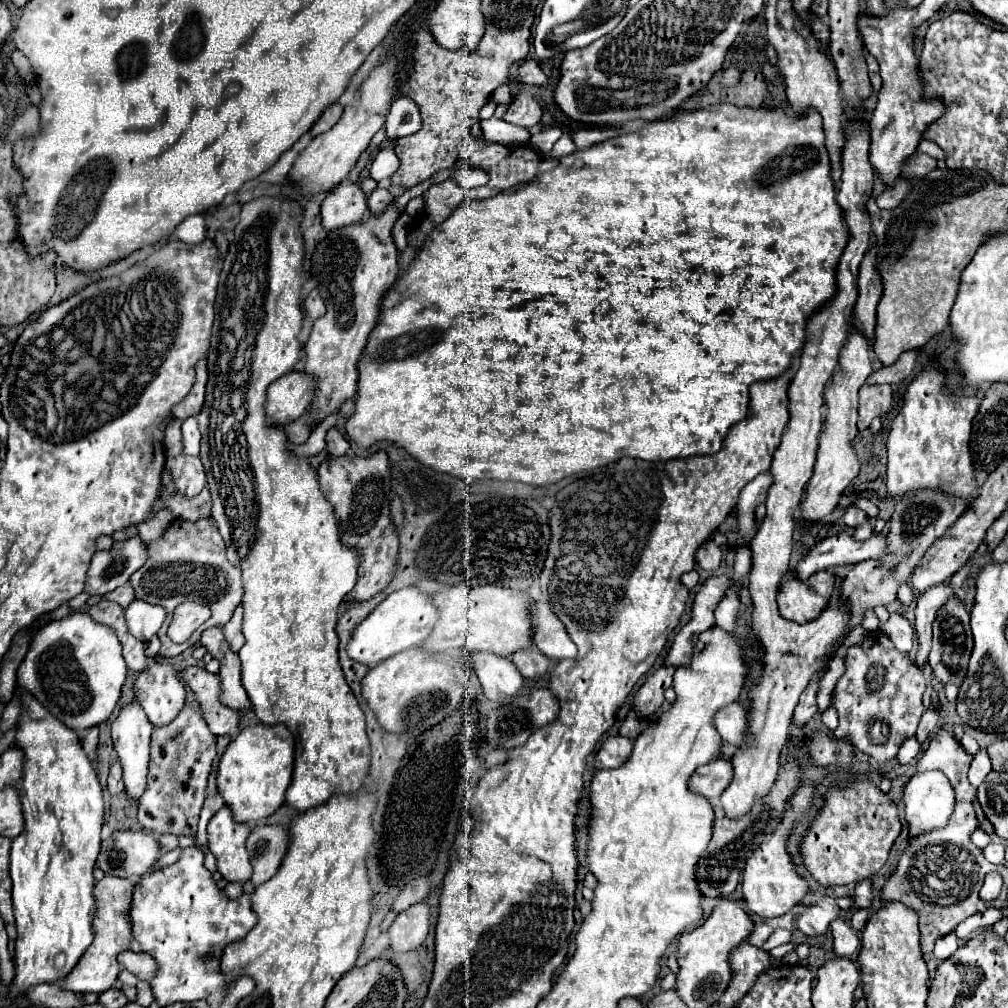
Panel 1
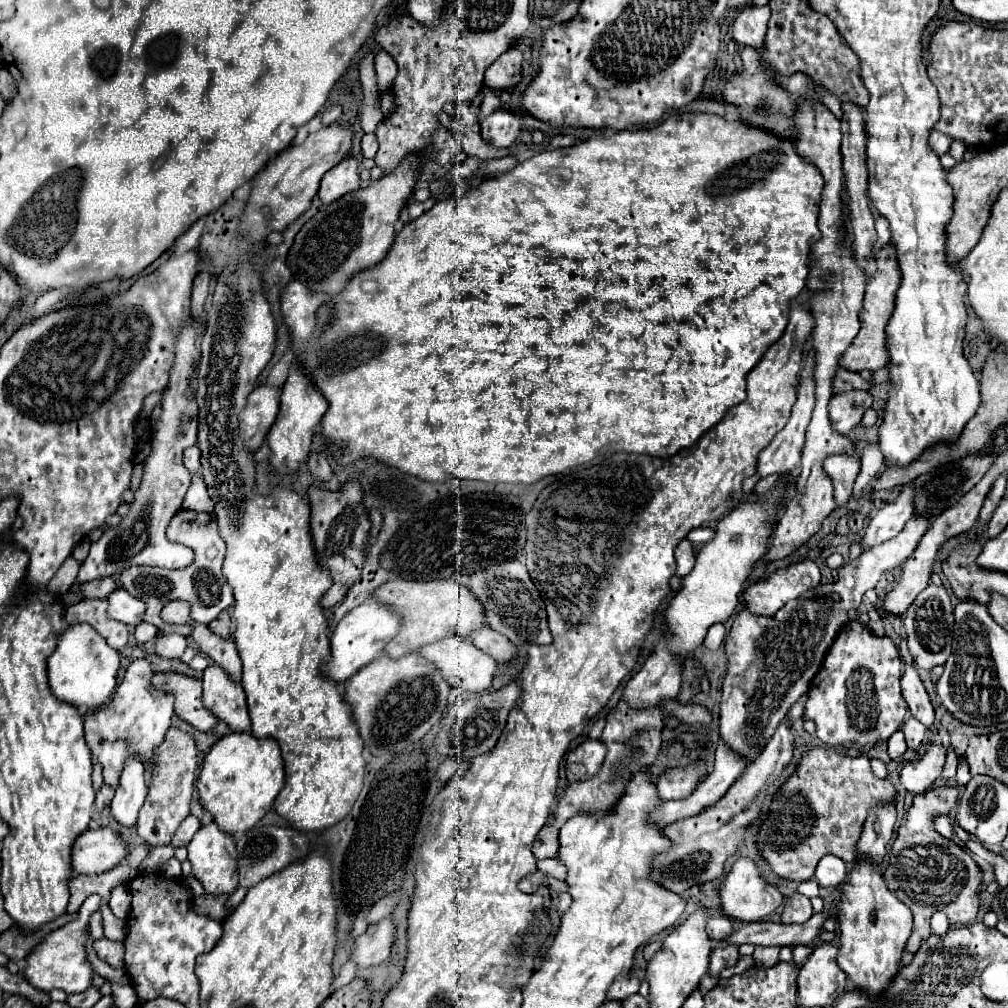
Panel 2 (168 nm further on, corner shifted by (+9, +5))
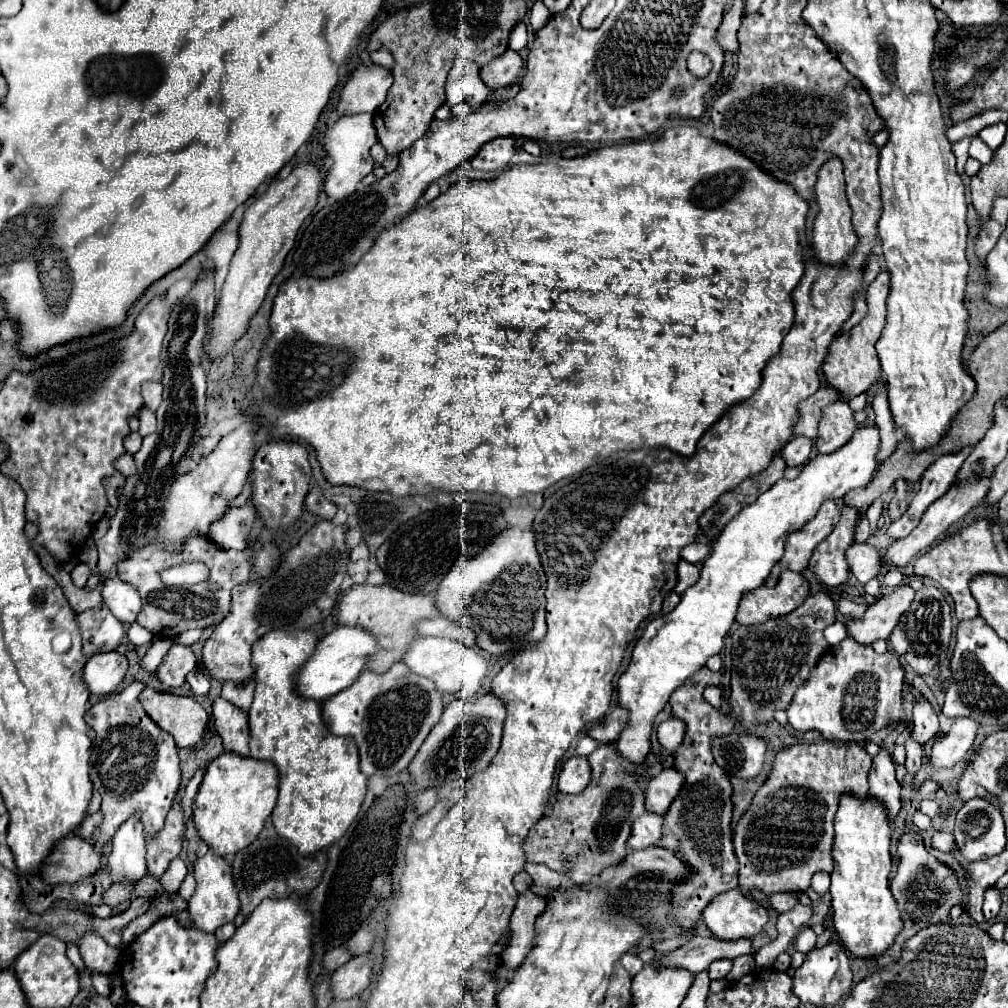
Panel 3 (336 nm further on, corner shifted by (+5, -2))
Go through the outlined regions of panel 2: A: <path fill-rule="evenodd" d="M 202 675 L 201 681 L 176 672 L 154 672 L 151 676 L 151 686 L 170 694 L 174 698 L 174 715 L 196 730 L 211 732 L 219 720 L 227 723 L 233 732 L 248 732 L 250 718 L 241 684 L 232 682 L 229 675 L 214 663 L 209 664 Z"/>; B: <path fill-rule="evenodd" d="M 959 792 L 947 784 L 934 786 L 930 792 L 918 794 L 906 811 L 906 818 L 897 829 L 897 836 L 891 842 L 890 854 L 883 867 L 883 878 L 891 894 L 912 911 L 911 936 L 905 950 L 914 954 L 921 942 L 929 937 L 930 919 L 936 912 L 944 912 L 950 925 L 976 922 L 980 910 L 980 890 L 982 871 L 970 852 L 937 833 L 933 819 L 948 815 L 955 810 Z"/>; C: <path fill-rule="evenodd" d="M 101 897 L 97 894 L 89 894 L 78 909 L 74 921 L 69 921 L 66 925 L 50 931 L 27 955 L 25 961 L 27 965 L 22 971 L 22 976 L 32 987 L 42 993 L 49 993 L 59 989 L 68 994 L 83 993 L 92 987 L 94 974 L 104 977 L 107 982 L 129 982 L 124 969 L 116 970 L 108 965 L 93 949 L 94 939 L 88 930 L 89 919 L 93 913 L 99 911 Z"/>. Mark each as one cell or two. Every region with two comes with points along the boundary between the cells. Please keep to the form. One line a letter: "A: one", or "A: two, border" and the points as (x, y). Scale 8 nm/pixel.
A: two, border (202, 681), (202, 704), (217, 720)
B: one
C: two, border (89, 933), (84, 940), (84, 951), (94, 973)

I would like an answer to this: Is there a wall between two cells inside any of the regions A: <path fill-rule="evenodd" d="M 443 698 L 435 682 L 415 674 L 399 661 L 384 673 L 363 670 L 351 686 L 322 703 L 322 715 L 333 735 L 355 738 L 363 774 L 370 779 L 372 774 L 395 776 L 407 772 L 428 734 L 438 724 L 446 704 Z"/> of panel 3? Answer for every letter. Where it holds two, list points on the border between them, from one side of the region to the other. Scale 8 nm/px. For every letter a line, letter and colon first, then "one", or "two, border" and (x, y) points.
A: one

